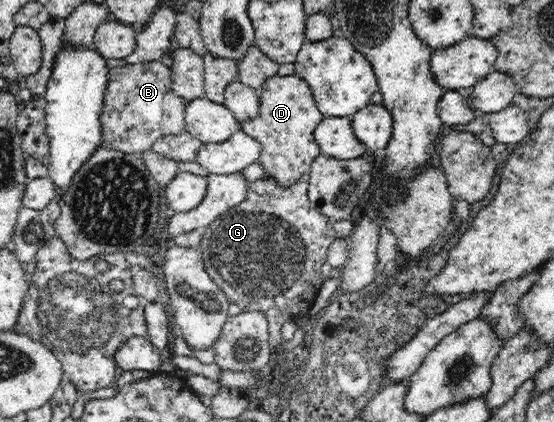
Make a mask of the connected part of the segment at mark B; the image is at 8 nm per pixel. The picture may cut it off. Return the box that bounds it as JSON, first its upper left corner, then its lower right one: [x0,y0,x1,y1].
[102,62,187,154]

